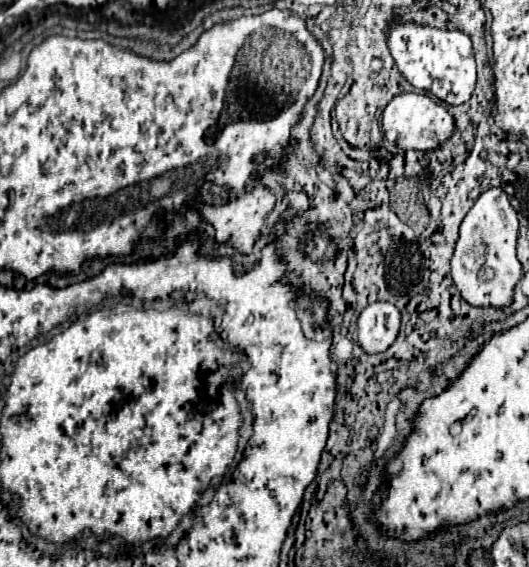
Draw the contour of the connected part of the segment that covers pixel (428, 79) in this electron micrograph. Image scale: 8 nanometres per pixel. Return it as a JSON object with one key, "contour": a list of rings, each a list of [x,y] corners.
{"contour":[[[390,18],[386,22],[386,40],[400,74],[420,90],[428,90],[448,104],[470,100],[476,86],[476,62],[470,38],[460,30],[440,30],[416,22]]]}

